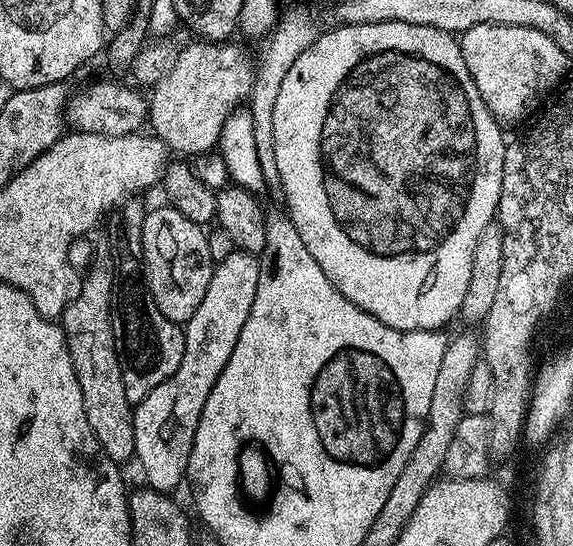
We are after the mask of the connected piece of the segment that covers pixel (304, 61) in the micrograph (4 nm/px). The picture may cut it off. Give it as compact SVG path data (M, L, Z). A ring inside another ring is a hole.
M372 23L371 25L338 25L327 33L319 32L311 44L292 63L288 75L284 75L284 83L280 86L280 93L276 95L276 107L272 110L272 131L274 132L274 167L276 177L282 180L282 189L286 192L286 205L288 216L294 227L300 231L302 244L312 251L312 259L316 259L318 269L324 271L327 282L333 285L334 292L342 294L345 300L356 309L363 309L368 317L380 319L382 325L392 327L400 333L415 333L417 329L432 329L435 331L443 328L446 317L457 318L462 311L464 303L464 291L468 291L468 279L472 279L472 251L476 251L476 243L480 231L488 227L495 220L500 199L500 187L502 186L502 172L504 171L504 155L508 144L507 138L502 138L503 126L488 111L484 99L480 99L480 91L468 71L468 63L464 63L464 55L459 38L453 33L445 33L431 25L413 25L412 23Z

